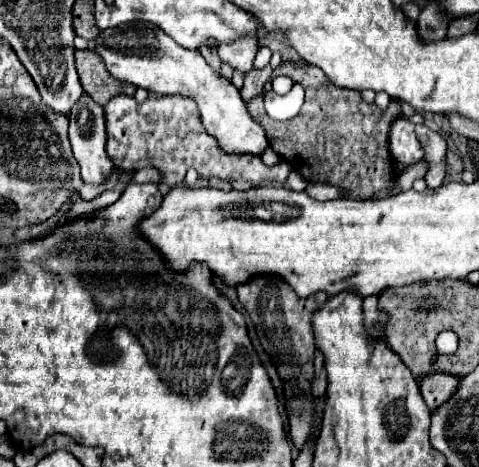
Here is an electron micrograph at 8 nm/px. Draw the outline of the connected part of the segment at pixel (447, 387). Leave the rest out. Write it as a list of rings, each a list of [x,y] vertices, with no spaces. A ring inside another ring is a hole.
[[[434,373],[424,379],[420,379],[420,393],[428,405],[430,411],[434,411],[438,405],[446,403],[452,393],[456,391],[458,377],[446,375],[446,373]]]

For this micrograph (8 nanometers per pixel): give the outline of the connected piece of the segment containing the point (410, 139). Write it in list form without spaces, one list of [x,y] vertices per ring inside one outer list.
[[[398,117],[392,123],[390,137],[388,137],[388,149],[392,157],[402,163],[416,163],[424,159],[424,149],[414,135],[414,125],[402,117]]]

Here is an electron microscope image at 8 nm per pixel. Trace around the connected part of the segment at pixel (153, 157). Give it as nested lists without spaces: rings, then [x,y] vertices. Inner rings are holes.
[[[118,95],[102,109],[106,117],[108,153],[114,167],[120,171],[134,173],[142,167],[156,167],[162,175],[162,183],[174,187],[182,185],[186,171],[194,167],[204,179],[226,177],[234,189],[250,189],[272,181],[286,181],[290,173],[290,165],[286,161],[266,167],[260,157],[222,153],[218,141],[206,133],[196,103],[188,97],[148,97],[144,103],[136,103],[134,97]]]

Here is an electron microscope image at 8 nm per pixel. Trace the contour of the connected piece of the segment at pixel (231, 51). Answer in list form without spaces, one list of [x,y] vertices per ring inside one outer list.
[[[242,37],[234,43],[218,45],[218,57],[222,63],[228,63],[232,69],[240,73],[248,73],[254,63],[254,55],[258,51],[258,41],[252,37]]]

